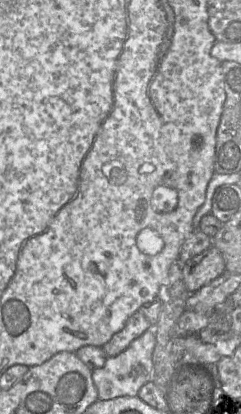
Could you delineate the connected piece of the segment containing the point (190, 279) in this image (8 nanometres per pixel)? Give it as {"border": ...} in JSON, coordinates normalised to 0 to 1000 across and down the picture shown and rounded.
{"border":[[[884,589],[834,614],[755,635],[763,688],[784,710],[809,708],[929,657],[934,630]]]}

